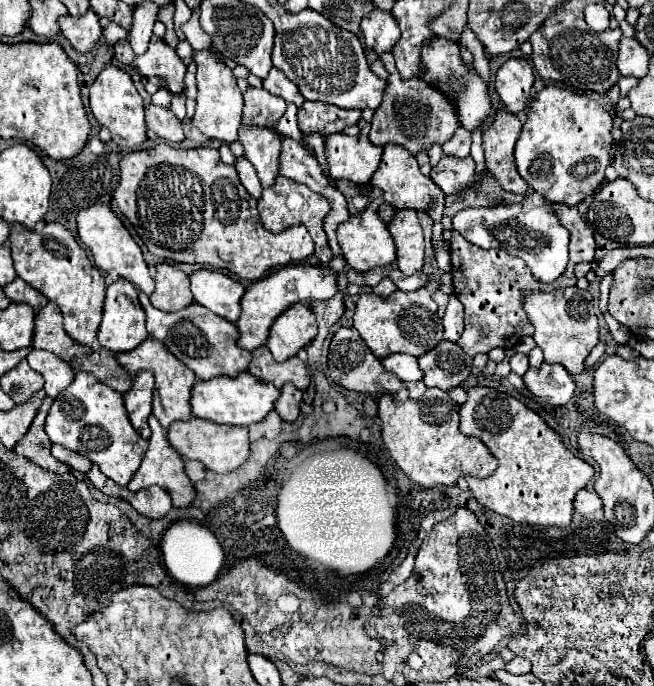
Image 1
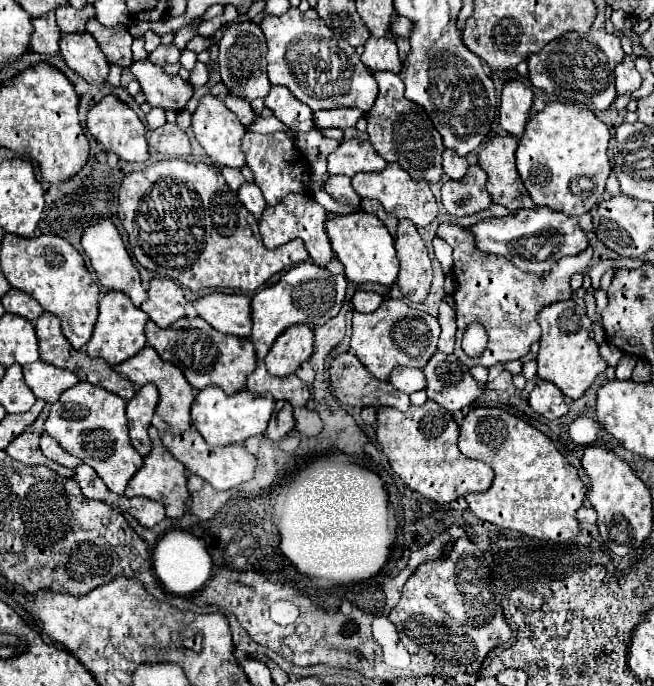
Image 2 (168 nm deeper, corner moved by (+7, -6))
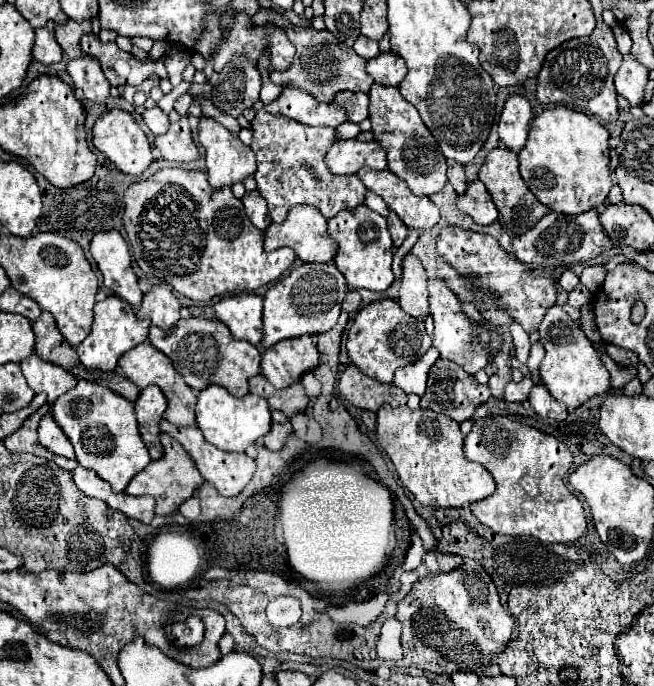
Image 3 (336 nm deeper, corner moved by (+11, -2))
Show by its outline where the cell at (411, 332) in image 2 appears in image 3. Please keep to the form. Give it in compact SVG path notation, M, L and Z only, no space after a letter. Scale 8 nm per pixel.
M377 300L363 306L347 332L347 354L353 364L357 364L363 374L379 380L393 382L393 372L399 366L417 362L431 348L431 336L425 330L425 322L405 314L395 300Z

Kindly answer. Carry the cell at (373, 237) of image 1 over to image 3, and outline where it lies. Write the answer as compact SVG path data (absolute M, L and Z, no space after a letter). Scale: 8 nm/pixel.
M367 206L355 208L353 212L339 212L333 220L327 222L329 238L337 242L339 250L335 256L335 266L343 272L347 284L351 288L367 288L367 290L385 290L393 282L391 260L393 260L393 242L387 230L387 222L377 212Z

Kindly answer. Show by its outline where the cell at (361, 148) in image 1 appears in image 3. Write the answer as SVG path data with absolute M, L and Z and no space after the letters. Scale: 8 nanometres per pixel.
M339 140L327 152L325 164L333 174L355 174L361 166L369 166L375 170L387 168L385 150L375 140Z

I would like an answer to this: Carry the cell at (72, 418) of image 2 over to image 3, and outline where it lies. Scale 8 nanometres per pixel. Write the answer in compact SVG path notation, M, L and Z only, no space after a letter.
M79 380L75 388L59 396L59 400L51 406L51 412L59 428L71 440L77 462L95 470L99 478L111 484L113 492L123 492L129 480L151 462L151 456L139 434L133 404L121 394L95 382Z

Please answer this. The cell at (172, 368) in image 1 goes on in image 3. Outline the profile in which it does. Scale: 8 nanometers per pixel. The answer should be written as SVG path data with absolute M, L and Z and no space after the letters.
M149 342L139 344L137 348L125 352L125 356L121 356L119 368L139 388L145 388L149 384L155 384L155 386L159 386L163 390L163 394L165 394L165 398L169 402L169 406L165 410L165 416L163 416L167 422L177 424L177 426L193 426L195 424L195 402L197 402L197 396L185 384L185 380L181 378L181 374L173 368L171 360L163 352L159 352L157 348L153 348Z

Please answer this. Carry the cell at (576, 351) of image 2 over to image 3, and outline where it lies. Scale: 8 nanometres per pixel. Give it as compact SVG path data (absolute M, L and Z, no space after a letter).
M553 304L547 310L539 326L539 336L541 336L541 344L545 346L545 358L541 362L543 384L557 400L567 404L569 410L581 406L587 398L595 394L611 390L609 370L603 366L599 352L591 346L589 338L583 334L579 324L563 310L563 306Z

